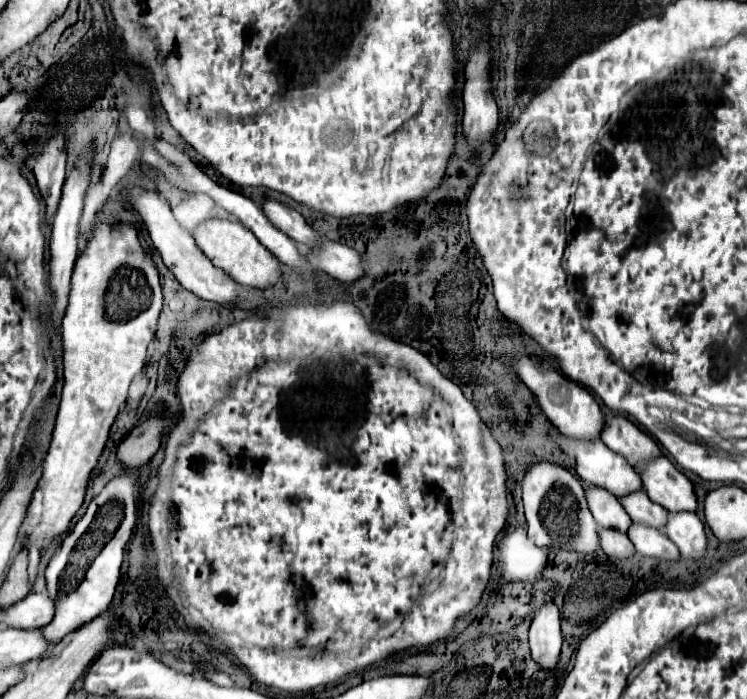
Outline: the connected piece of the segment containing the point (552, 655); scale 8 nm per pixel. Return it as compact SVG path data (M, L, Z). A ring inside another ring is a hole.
M546 604L530 626L530 652L534 662L542 670L554 670L558 666L562 648L560 614L554 604Z

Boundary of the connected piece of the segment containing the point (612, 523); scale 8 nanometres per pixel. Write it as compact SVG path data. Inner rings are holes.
M586 486L586 500L592 510L592 516L602 528L614 528L620 532L628 532L632 520L614 494L606 492L604 488Z

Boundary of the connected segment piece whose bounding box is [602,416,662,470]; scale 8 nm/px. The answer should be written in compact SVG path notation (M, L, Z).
M608 416L606 428L602 432L602 442L612 452L624 456L634 470L642 468L646 462L662 454L658 444L624 416Z

